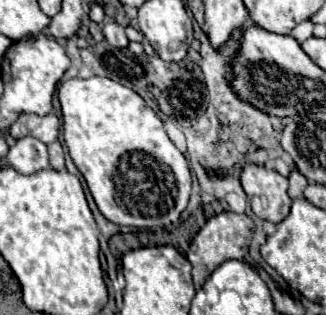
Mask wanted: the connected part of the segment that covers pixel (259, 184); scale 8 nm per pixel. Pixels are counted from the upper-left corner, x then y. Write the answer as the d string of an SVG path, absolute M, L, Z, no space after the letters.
M247 163L241 171L241 187L247 193L251 209L259 219L279 223L289 215L289 183L275 169L267 165Z

